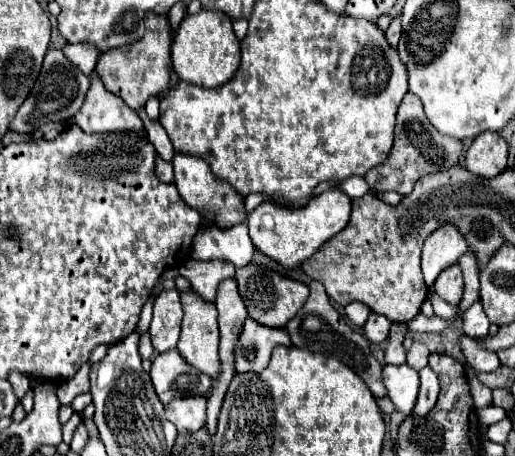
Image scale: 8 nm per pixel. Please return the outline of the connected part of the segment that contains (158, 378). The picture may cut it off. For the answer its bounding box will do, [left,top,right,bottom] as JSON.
[150,349,212,403]

